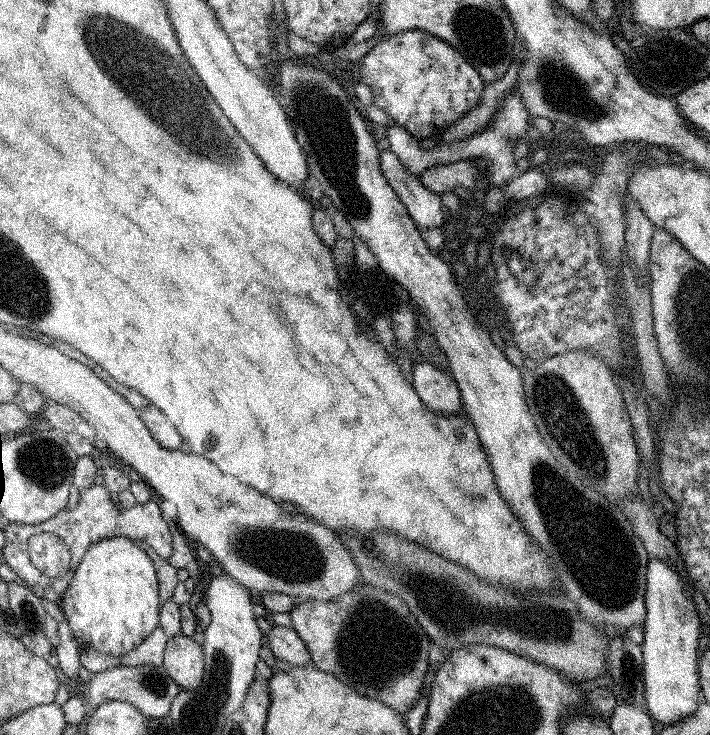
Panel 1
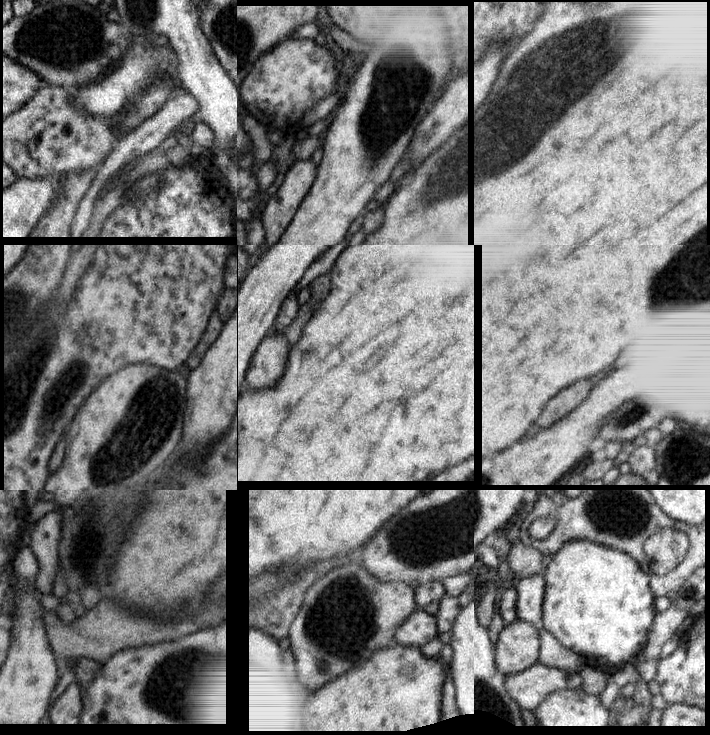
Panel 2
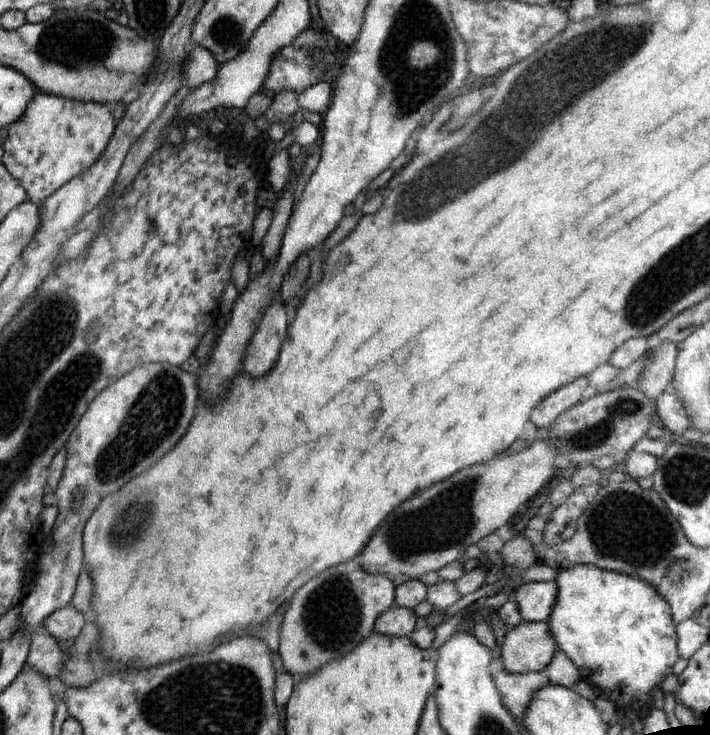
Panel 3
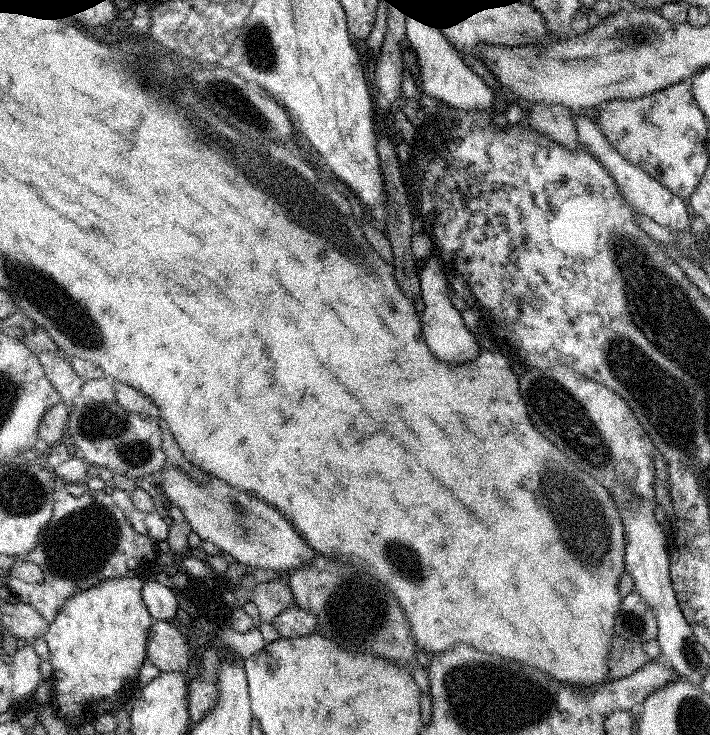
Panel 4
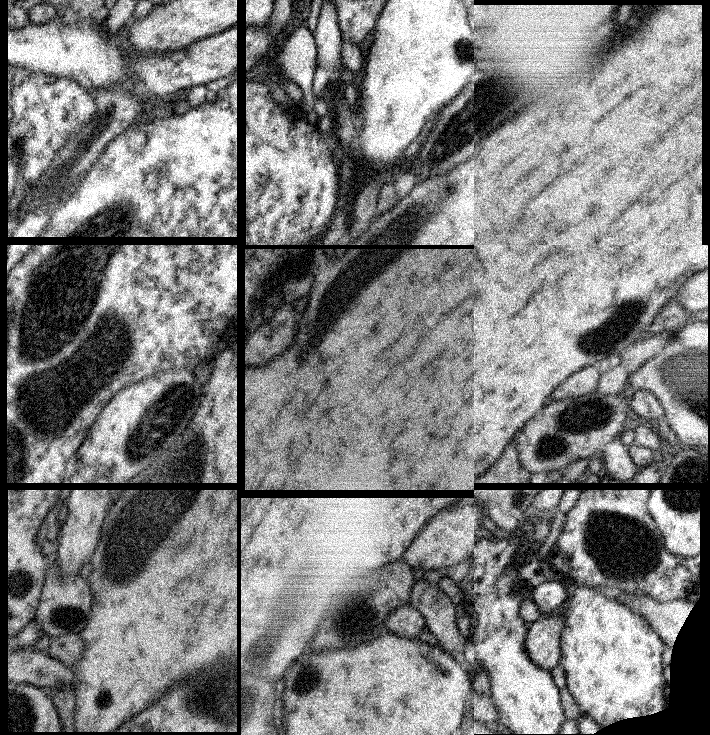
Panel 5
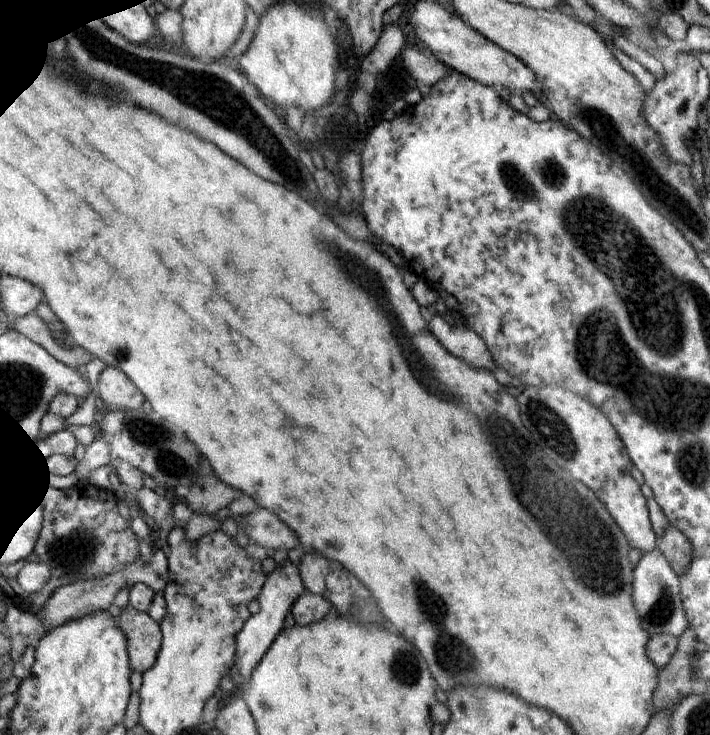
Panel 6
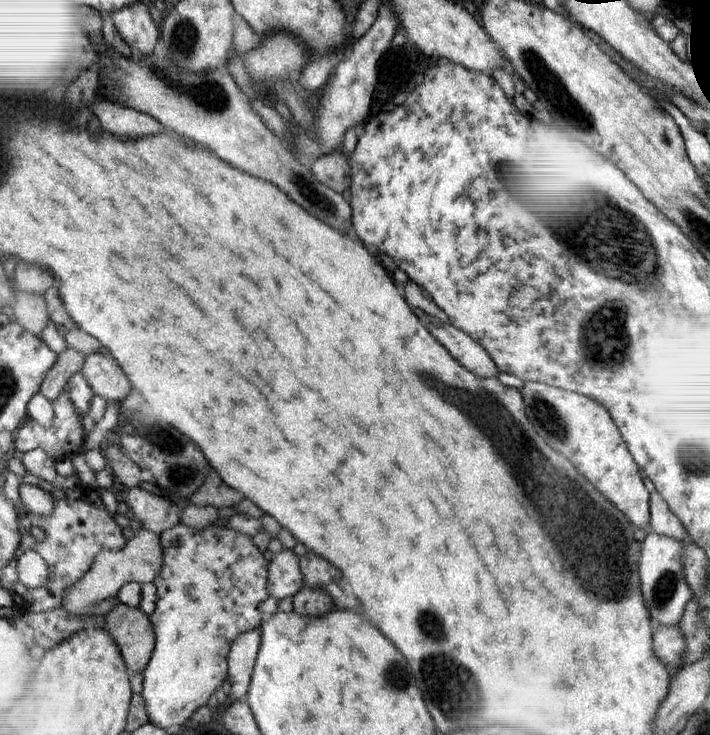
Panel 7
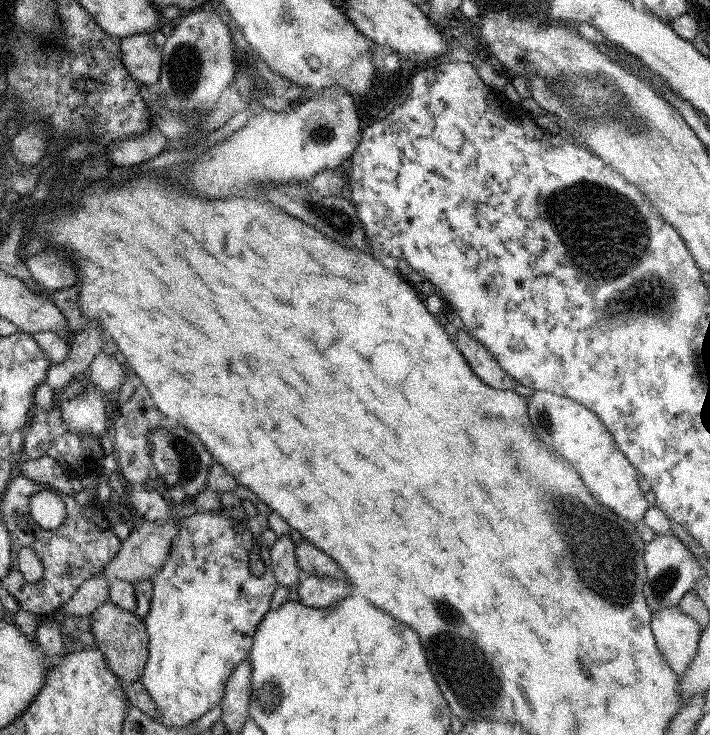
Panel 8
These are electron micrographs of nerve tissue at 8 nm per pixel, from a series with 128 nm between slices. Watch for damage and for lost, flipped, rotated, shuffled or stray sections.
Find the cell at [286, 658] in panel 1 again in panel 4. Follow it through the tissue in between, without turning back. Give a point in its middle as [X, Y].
[295, 622]

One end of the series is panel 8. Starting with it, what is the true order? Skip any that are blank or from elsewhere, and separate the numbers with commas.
8, 7, 6, 5, 4, 3, 2, 1

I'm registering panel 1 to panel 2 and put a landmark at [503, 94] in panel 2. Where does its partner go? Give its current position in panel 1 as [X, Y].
[202, 94]

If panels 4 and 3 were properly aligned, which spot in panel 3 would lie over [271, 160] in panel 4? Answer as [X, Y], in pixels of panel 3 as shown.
[442, 167]

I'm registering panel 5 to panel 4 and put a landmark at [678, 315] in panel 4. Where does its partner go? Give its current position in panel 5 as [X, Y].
[40, 310]

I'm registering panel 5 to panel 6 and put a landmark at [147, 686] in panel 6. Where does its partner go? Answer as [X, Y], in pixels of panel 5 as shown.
[551, 684]

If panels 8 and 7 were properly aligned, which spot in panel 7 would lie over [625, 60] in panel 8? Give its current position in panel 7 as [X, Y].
[611, 60]

